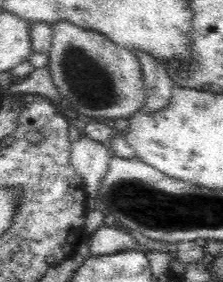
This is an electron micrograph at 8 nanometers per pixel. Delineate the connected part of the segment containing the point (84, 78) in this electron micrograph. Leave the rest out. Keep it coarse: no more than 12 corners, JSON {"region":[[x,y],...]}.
{"region":[[54,23],[47,65],[82,115],[128,118],[146,91],[136,54]]}

